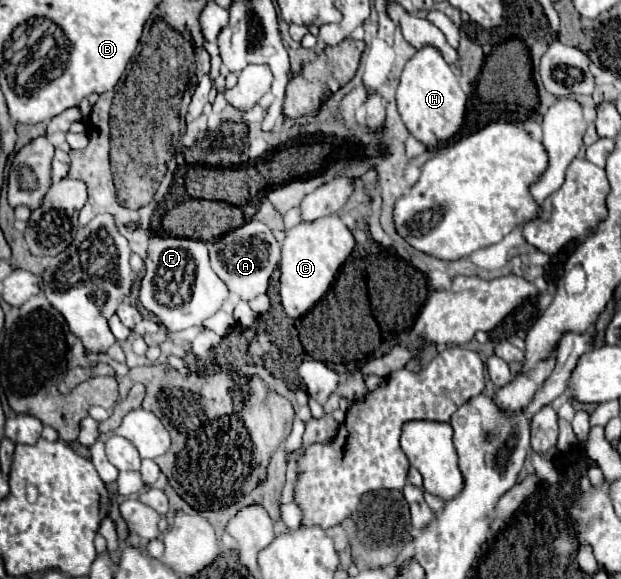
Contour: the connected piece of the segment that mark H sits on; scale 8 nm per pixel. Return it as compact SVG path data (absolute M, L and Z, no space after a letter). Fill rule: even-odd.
M432 46L416 50L416 54L408 60L396 90L396 102L406 128L426 148L434 148L436 144L452 138L464 122L466 94L462 92L452 68Z

